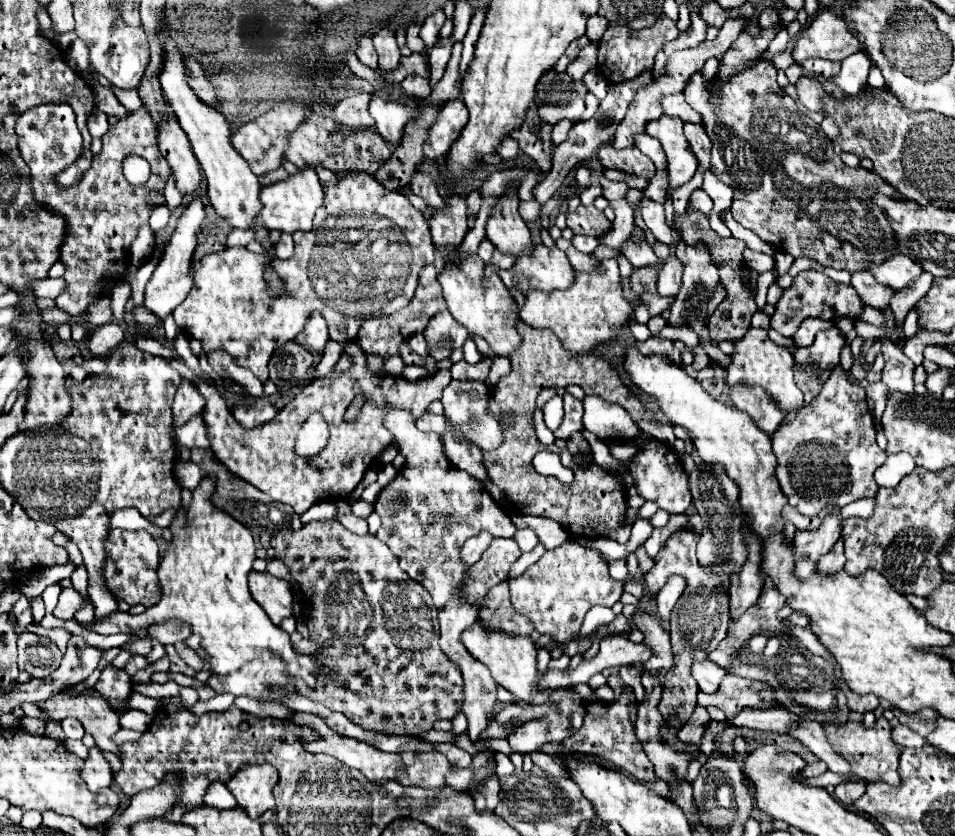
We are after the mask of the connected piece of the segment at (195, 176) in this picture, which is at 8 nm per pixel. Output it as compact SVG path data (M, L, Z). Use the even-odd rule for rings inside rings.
M174 114L168 116L168 124L164 124L160 128L158 138L160 138L160 152L168 160L170 170L174 172L178 192L182 196L186 196L186 194L196 196L202 186L202 176L200 176L202 170L200 170L200 164L192 152L188 136L176 124Z

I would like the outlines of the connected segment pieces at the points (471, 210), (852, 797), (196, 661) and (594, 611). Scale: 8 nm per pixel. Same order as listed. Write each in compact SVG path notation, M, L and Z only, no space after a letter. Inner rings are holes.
M472 190L468 196L466 196L466 204L468 204L468 218L476 218L476 210L480 210L480 192L478 190Z
M848 782L848 784L838 784L836 786L834 798L838 802L842 802L846 808L850 808L864 792L866 792L866 786L864 784L852 784L852 782Z
M178 642L178 644L176 644L176 650L178 650L180 658L182 658L190 668L194 668L194 670L202 670L202 668L204 668L204 662L200 662L200 656L198 656L196 652L192 652L186 644Z
M594 606L594 608L590 608L588 614L586 614L586 620L584 620L584 624L582 624L580 636L592 634L596 628L600 628L600 626L606 624L606 622L612 622L614 618L616 618L616 614L614 614L614 610L608 608L608 606Z

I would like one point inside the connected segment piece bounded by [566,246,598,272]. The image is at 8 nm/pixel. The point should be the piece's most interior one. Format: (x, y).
(582, 262)

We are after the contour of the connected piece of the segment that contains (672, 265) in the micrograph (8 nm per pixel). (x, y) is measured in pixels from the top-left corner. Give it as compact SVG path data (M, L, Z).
M674 254L664 262L664 266L658 272L658 294L666 298L674 298L680 288L680 262L676 262Z

